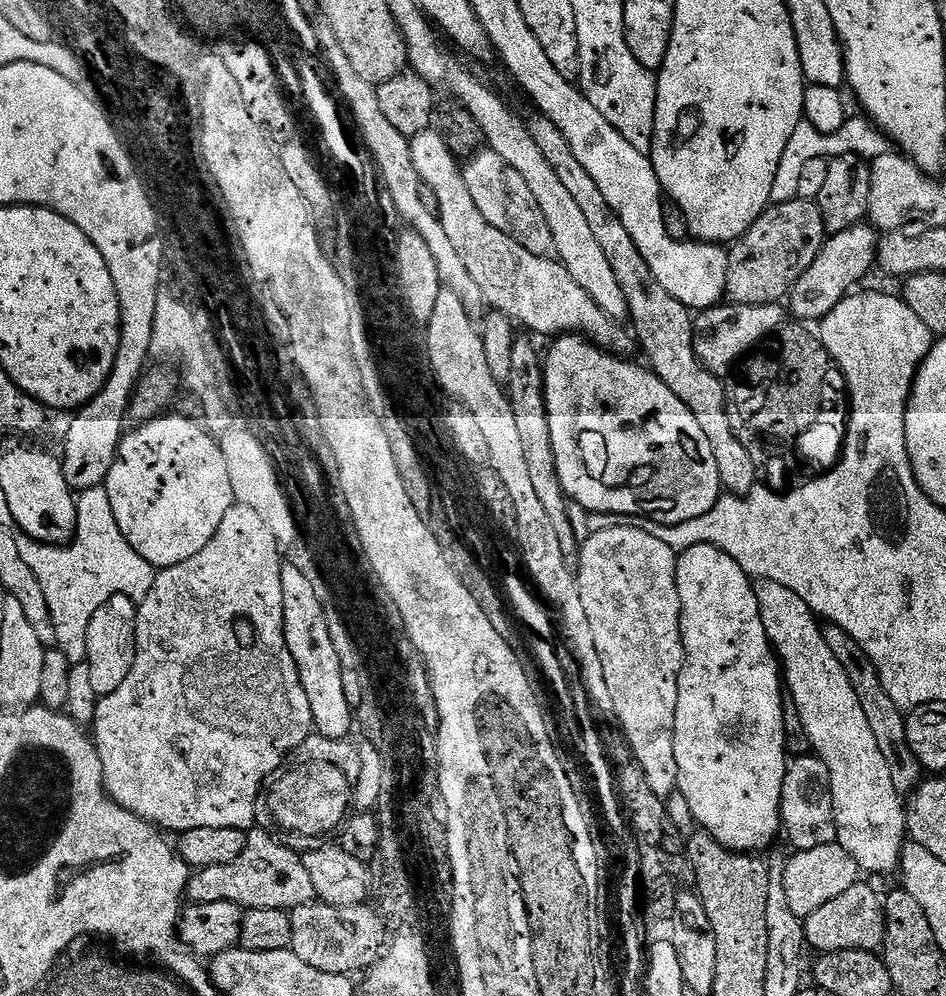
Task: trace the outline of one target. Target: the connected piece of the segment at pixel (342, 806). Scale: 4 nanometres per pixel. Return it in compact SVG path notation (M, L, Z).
M313 734L302 742L302 746L297 748L284 759L283 766L267 781L266 791L262 796L262 816L272 820L270 828L273 833L293 832L296 836L283 837L284 845L292 848L295 852L313 852L321 848L321 842L336 827L343 825L350 815L352 800L356 796L356 786L360 783L360 758L361 749L358 750L354 745L348 744L347 739L331 740L319 734Z

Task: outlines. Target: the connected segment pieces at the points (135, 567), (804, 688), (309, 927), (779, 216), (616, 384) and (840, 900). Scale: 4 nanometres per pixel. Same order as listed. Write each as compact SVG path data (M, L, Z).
M101 487L91 488L85 492L79 493L76 502L76 513L78 514L78 522L76 523L76 538L71 544L67 546L61 546L58 544L40 544L34 538L30 538L30 548L28 548L28 560L36 560L36 568L44 568L44 584L42 586L44 593L48 595L48 601L50 602L50 618L54 618L54 628L56 630L56 643L55 647L62 650L62 654L66 654L66 658L73 662L87 661L88 651L86 650L86 638L88 637L88 631L90 630L90 618L94 618L94 614L98 611L98 606L102 606L106 602L110 602L110 598L115 596L129 596L131 600L137 602L146 598L146 594L154 586L156 581L157 569L150 566L150 562L146 562L146 558L142 558L142 554L138 554L138 550L134 550L134 546L130 546L130 542L126 542L126 538L122 534L122 530L118 530L118 518L114 516L114 509L110 506L110 494L108 491Z
M756 580L754 587L758 610L762 614L762 626L766 626L768 641L772 643L782 665L782 680L787 695L792 696L794 706L798 706L802 726L812 743L812 752L826 762L826 770L830 770L828 786L832 793L832 813L836 819L836 843L858 862L861 873L895 873L899 869L900 853L904 851L906 843L906 804L894 786L894 778L890 778L890 766L886 758L882 758L882 750L878 750L878 742L870 730L870 722L866 722L866 713L858 702L858 694L854 694L854 686L850 686L850 678L846 678L842 662L838 662L838 658L834 658L834 650L826 646L821 621L810 610L810 606L806 606L806 602L802 602L794 590L778 586L778 582Z
M313 902L291 909L290 915L294 926L294 938L290 951L302 962L314 966L323 972L351 977L352 972L363 973L383 955L390 940L390 928L375 907L368 908L367 903L355 904L349 908L336 908L333 904Z
M794 199L790 202L772 204L750 226L748 233L731 245L728 253L728 277L726 296L734 304L775 304L791 293L792 287L811 268L814 258L822 250L826 239L823 216L814 200Z
M564 334L553 339L548 348L548 356L543 357L542 367L544 370L544 401L548 411L548 421L550 422L550 442L554 446L554 458L558 466L558 478L564 491L573 505L579 506L589 514L595 512L605 512L608 516L645 516L648 520L653 520L656 524L673 524L679 526L702 518L720 501L722 495L722 485L718 474L718 462L714 462L714 450L707 440L706 434L699 428L694 414L686 410L686 406L662 382L657 378L655 372L647 367L639 368L636 364L631 364L628 358L621 358L611 351L605 350L579 334Z
M867 882L850 886L846 894L838 894L838 898L830 898L826 906L818 906L814 914L804 920L804 938L809 949L817 948L817 953L841 952L842 950L862 950L876 952L884 946L884 902L881 893L876 893Z

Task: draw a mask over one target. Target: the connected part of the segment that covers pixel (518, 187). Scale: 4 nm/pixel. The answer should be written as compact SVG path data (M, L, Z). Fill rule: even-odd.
M492 149L475 153L463 167L464 181L474 204L495 229L514 238L535 256L551 257L555 251L553 234L543 217L542 208L530 191L525 178L504 162Z

